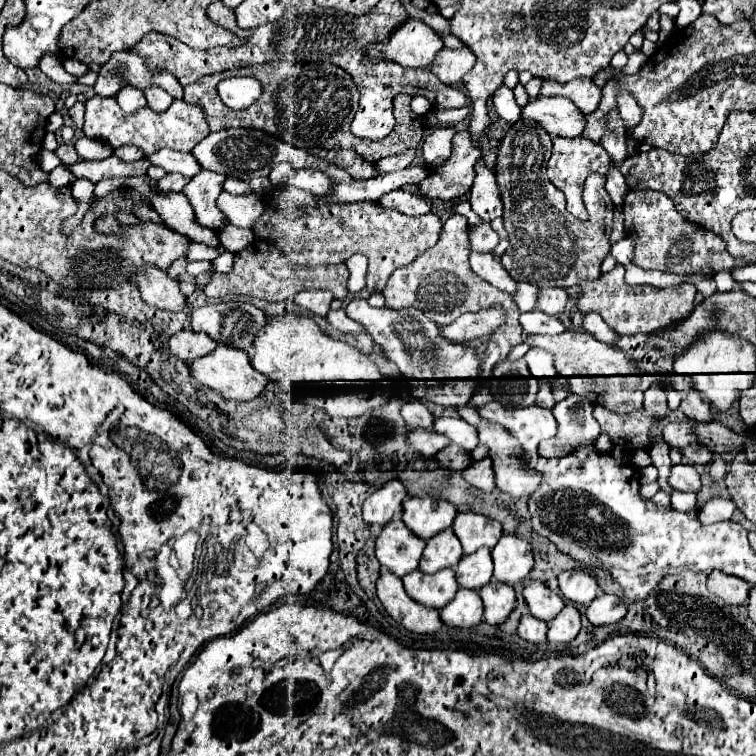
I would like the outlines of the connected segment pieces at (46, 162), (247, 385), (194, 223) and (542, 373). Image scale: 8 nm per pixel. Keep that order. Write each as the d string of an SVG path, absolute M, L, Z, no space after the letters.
M41 148L38 155L38 162L40 169L44 172L50 172L57 166L61 165L61 160L54 154L54 152L49 152L44 148Z
M216 346L216 350L212 350L210 354L194 360L190 364L190 372L202 386L208 386L208 388L220 392L226 400L242 400L242 402L252 400L264 390L264 386L268 382L268 378L264 374L260 374L258 370L252 368L250 358L244 350L230 348L230 346Z
M148 176L108 178L108 180L100 180L100 182L96 182L94 186L96 186L96 190L94 190L94 194L96 194L96 196L106 196L106 194L110 194L110 192L112 192L112 190L116 190L116 188L136 188L142 196L146 196L146 198L150 200L152 208L160 214L160 218L162 218L162 222L164 222L166 226L170 226L172 230L176 230L176 232L180 232L180 234L186 234L188 238L192 238L192 240L196 240L196 242L212 244L212 248L216 248L218 252L222 252L222 244L220 244L220 240L218 240L218 234L216 234L214 230L204 228L202 224L198 224L198 220L196 220L196 216L194 216L194 210L192 210L192 206L190 206L190 202L188 202L188 198L186 198L182 192L178 192L178 194L160 192L160 190L156 188L156 182L154 182L154 180L150 180Z
M532 348L532 350L528 350L524 360L528 362L528 368L530 368L534 378L552 378L552 376L556 376L552 356L548 356L544 350Z

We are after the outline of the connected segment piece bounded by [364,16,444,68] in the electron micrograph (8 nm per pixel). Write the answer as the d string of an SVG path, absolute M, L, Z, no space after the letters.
M408 16L384 42L370 42L364 54L372 60L390 60L410 68L430 66L444 48L440 36L422 20Z

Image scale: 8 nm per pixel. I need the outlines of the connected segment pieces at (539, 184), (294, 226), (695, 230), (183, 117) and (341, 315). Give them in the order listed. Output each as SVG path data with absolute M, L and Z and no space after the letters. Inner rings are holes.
M524 118L506 132L498 146L496 182L504 204L504 228L510 236L502 266L518 282L528 282L538 288L570 288L600 276L600 264L610 252L614 204L606 192L606 176L592 173L587 177L583 191L589 219L580 222L574 218L566 210L564 194L546 176L550 148L550 134L542 126L536 126L536 122L524 122Z
M288 190L284 196L276 200L276 206L272 210L272 202L268 202L266 214L258 220L258 224L270 224L272 234L268 236L268 242L272 242L280 252L286 254L286 258L300 266L318 266L318 264L340 264L346 262L352 254L364 254L368 256L368 274L366 274L366 288L370 292L382 292L386 286L388 276L392 270L410 264L416 256L426 252L438 242L438 234L442 228L442 222L436 214L424 214L424 216L406 216L396 214L396 210L380 210L376 202L354 202L354 204L328 204L322 202L318 196L308 194L304 190ZM298 208L306 208L306 214L300 216Z
M634 190L628 192L622 204L626 236L634 240L634 264L644 270L662 270L672 274L704 274L714 276L720 270L732 270L744 266L726 252L724 240L714 232L704 230L684 220L674 203L664 192Z
M94 96L86 100L86 116L84 116L84 128L82 132L88 138L108 142L114 150L122 146L136 146L144 152L144 156L156 154L162 148L178 150L178 152L192 152L198 142L202 142L208 134L208 122L202 106L192 106L186 100L174 100L168 110L156 112L150 106L142 106L134 114L126 114L116 98L104 98L104 96Z
M340 308L340 310L330 310L328 316L326 316L326 320L328 320L336 330L340 330L340 332L344 332L344 334L360 334L360 332L364 332L362 324L356 322L356 320L352 320L352 318L348 318L346 312L344 312L344 308Z

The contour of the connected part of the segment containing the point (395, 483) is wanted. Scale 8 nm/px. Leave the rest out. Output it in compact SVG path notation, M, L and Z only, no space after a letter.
M390 480L382 488L378 488L364 502L364 522L386 526L392 520L402 516L402 502L406 498L406 490L400 480Z

